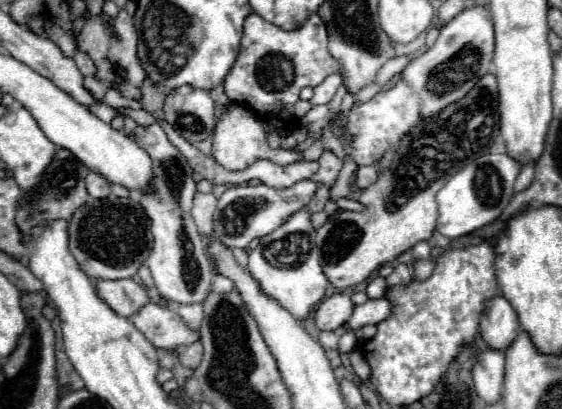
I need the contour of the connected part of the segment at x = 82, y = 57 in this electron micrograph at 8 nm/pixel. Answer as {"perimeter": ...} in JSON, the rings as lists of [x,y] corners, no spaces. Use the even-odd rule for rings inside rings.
{"perimeter":[[[76,47],[76,53],[74,53],[74,63],[78,65],[78,69],[80,69],[80,73],[82,75],[96,75],[96,69],[94,69],[94,63],[92,63],[92,59],[84,53],[84,51],[80,51],[78,47]]]}

